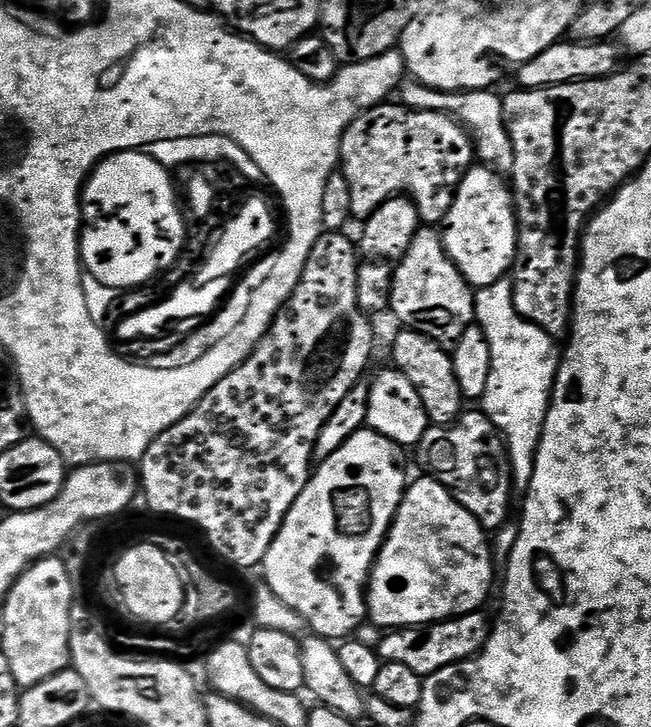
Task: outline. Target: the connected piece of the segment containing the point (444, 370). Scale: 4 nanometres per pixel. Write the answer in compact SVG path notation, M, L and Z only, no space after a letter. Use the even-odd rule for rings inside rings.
M400 330L392 344L392 360L396 363L393 364L395 371L406 374L414 390L418 390L418 398L422 398L422 406L426 406L426 414L433 425L447 426L460 419L466 401L458 386L458 377L454 375L451 351L445 345L421 332Z

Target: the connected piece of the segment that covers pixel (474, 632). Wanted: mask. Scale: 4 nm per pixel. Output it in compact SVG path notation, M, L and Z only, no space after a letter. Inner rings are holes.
M484 610L456 616L451 620L429 624L428 627L401 628L381 635L378 645L380 659L386 664L401 664L410 666L414 674L425 678L433 676L451 664L469 660L471 656L479 656L486 646L494 627L493 621L488 621Z

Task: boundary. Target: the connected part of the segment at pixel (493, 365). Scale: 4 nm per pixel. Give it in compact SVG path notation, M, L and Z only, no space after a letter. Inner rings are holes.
M505 278L476 292L475 323L486 334L486 342L490 342L490 382L486 382L482 411L488 417L488 421L495 426L496 431L504 437L508 446L508 460L512 464L515 487L524 490L527 489L534 474L534 462L544 433L548 405L552 402L552 387L556 381L556 372L560 369L561 353L554 337L546 334L546 330L534 326L534 322L522 318L522 314L518 314L518 306L514 306L512 285L511 279Z

